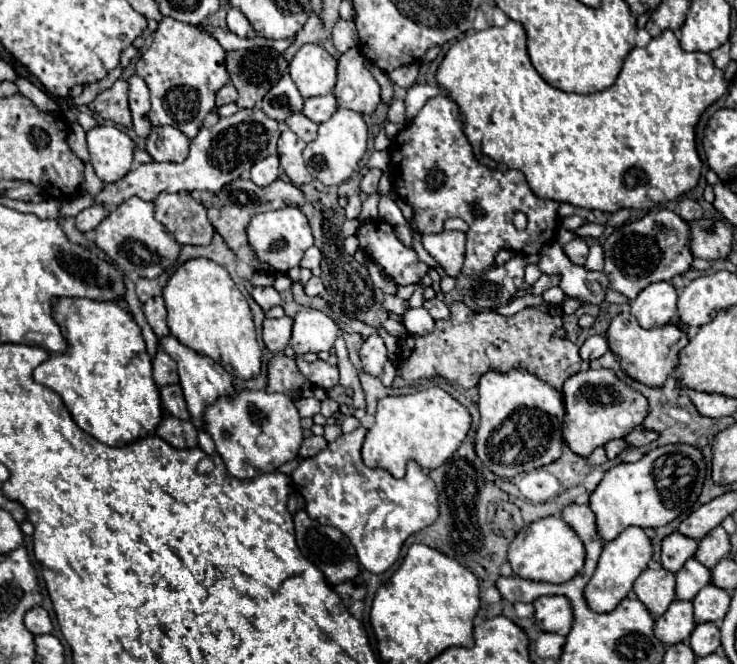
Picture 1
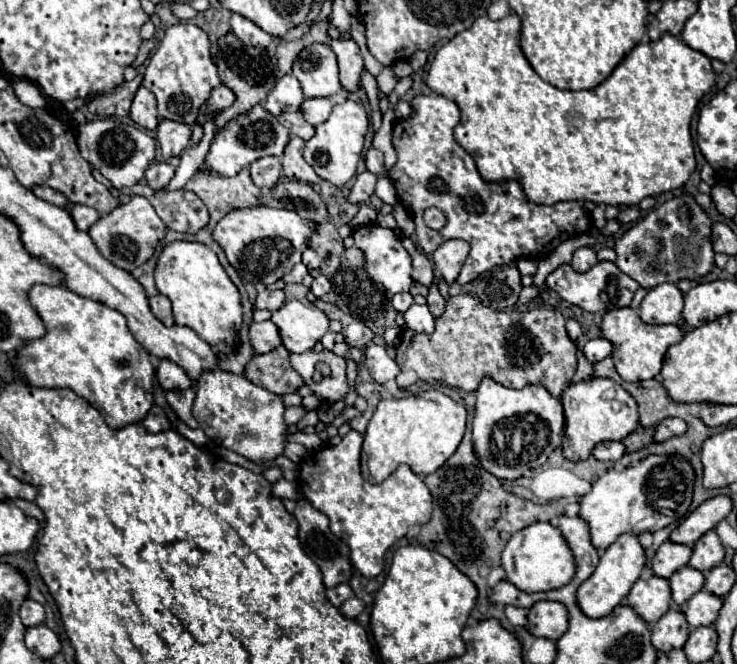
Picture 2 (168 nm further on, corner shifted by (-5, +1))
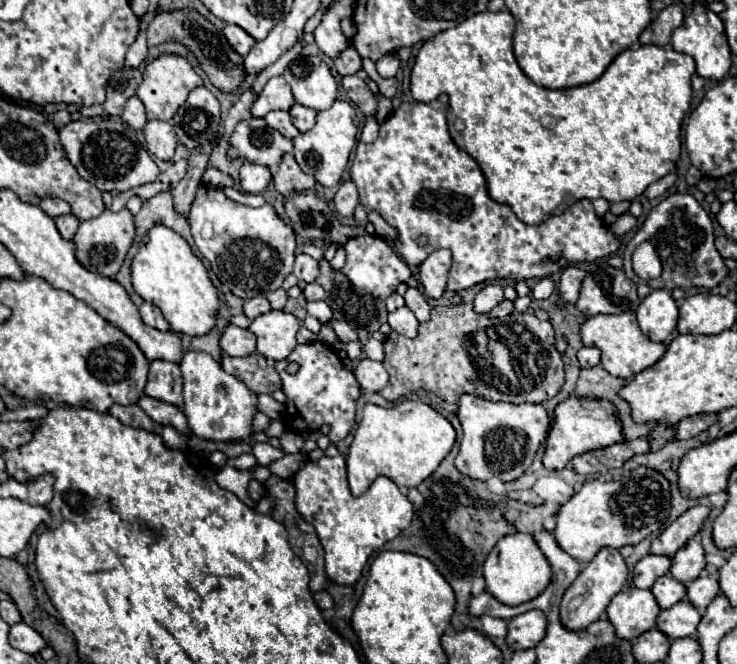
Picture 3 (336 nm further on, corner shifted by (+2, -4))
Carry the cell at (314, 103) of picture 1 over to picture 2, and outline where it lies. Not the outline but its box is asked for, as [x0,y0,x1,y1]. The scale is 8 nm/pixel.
[301,98,333,126]

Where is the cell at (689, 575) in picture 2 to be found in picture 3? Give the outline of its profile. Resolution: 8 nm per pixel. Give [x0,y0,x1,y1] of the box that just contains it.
[650,573,686,609]

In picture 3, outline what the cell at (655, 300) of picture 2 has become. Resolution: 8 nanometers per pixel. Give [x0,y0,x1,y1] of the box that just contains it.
[636,289,678,341]

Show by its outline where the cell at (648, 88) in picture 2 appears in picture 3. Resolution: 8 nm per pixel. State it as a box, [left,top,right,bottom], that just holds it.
[410,9,696,225]

